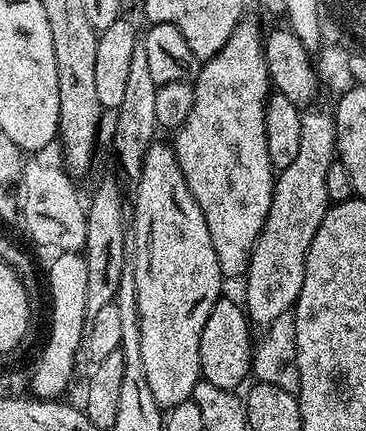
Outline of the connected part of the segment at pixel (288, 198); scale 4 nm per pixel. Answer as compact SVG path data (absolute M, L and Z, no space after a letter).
M307 109L302 115L299 152L288 168L279 171L275 177L269 218L250 251L250 263L244 275L244 309L255 327L271 326L280 320L280 316L293 311L304 284L308 248L330 207L325 177L337 159L334 115L329 109L314 109Z

